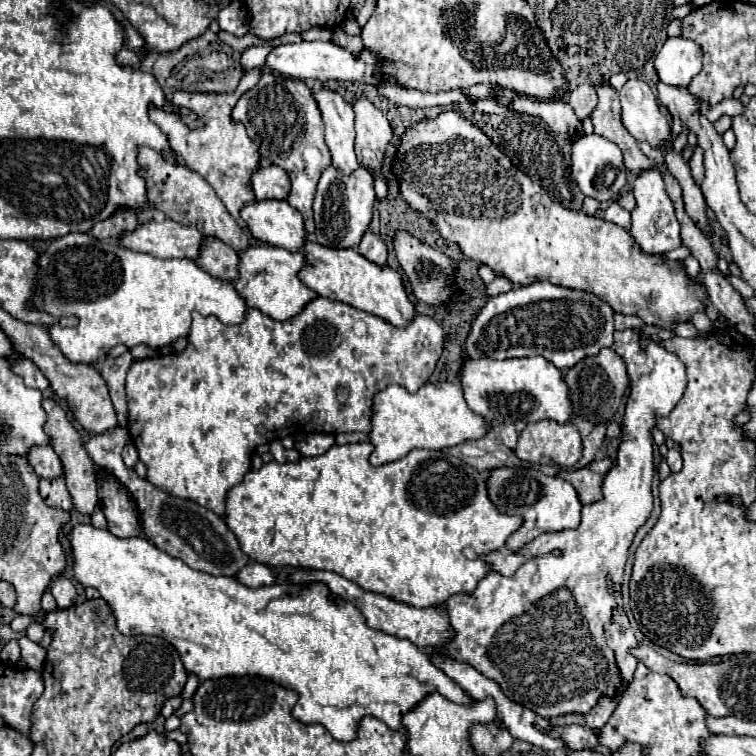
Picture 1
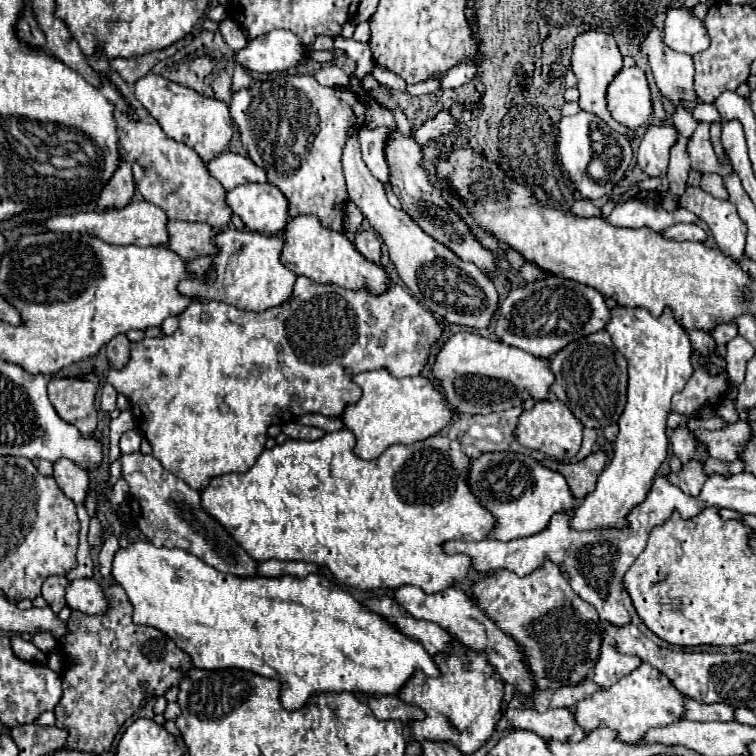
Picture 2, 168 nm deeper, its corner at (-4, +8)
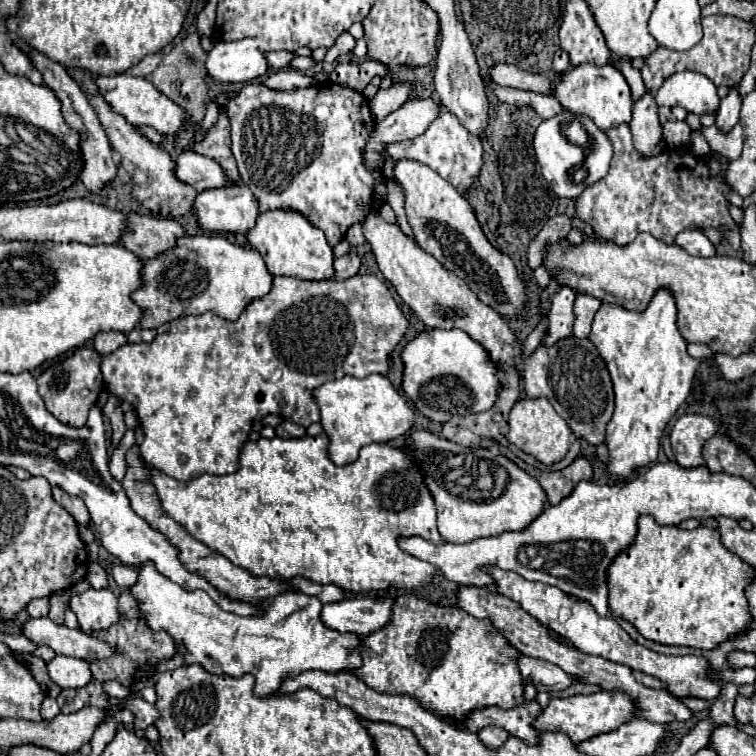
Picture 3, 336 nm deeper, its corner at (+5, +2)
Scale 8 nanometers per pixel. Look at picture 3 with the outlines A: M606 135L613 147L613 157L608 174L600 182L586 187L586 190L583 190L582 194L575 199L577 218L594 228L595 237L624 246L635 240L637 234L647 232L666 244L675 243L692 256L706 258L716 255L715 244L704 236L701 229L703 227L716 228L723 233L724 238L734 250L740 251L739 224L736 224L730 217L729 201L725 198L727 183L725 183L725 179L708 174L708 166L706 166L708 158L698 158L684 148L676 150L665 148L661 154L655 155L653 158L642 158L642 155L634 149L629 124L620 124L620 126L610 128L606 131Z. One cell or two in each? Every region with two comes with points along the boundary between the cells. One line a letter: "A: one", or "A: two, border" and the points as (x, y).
A: two, border (700, 229), (683, 229), (674, 238), (675, 242)

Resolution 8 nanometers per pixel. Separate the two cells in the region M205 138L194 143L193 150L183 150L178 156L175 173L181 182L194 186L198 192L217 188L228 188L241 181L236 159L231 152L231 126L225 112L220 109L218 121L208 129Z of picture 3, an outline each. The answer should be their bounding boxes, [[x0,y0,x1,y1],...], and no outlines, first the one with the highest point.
[[193,107,241,183],[175,150,235,193]]

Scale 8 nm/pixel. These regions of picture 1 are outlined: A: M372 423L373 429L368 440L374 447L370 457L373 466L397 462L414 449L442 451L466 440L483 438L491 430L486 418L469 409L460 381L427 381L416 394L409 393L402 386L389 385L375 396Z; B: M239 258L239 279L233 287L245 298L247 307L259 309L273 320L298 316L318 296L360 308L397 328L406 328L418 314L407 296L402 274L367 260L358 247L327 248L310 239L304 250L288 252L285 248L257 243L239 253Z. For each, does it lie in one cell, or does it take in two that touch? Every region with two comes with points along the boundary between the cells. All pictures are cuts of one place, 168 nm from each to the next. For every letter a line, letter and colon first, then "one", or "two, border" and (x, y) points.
A: one
B: two, border (304, 250), (306, 266), (298, 274), (298, 277), (318, 295)

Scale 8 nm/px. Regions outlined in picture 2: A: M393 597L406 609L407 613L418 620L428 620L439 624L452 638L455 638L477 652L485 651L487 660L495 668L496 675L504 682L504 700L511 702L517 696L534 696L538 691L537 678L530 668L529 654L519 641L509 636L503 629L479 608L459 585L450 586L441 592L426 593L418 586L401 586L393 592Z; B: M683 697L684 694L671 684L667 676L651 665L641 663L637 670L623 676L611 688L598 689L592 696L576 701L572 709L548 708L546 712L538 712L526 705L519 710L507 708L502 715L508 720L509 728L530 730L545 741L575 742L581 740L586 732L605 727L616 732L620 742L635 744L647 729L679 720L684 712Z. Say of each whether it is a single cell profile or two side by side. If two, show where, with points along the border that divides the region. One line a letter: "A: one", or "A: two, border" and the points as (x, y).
A: one
B: two, border (572, 709), (571, 714), (574, 721), (585, 732)

